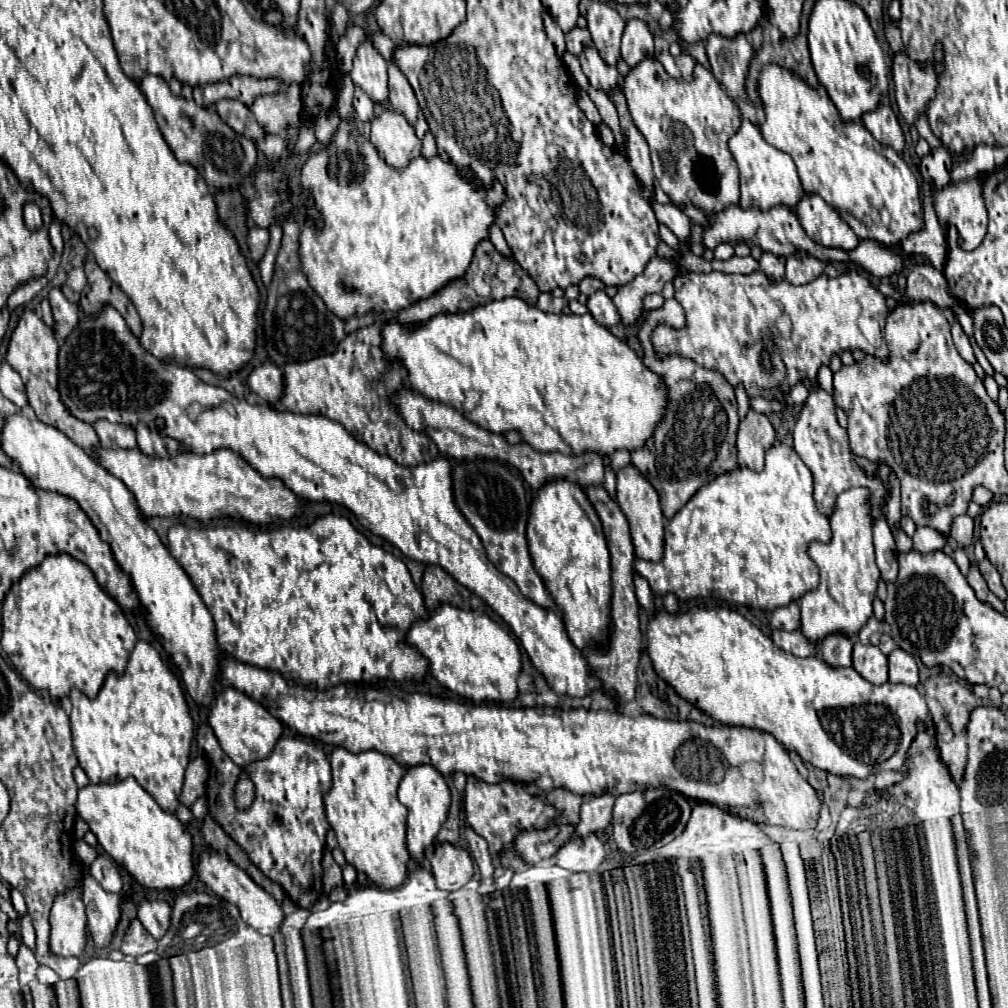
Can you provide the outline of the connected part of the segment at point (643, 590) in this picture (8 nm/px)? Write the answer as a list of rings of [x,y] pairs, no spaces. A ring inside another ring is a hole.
[[[634,573],[634,587],[636,587],[636,597],[638,597],[638,603],[648,611],[652,613],[654,611],[654,601],[652,601],[652,591],[650,591],[650,585],[644,577],[640,577],[638,573]]]

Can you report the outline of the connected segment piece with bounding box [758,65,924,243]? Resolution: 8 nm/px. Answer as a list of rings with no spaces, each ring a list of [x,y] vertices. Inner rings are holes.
[[[768,65],[762,69],[758,93],[762,97],[762,109],[766,111],[766,121],[760,123],[766,141],[794,159],[804,191],[818,193],[828,205],[834,207],[834,211],[840,213],[848,225],[852,225],[852,231],[860,239],[872,237],[880,243],[898,243],[910,233],[922,229],[924,221],[920,221],[918,181],[894,149],[878,143],[862,123],[842,121],[828,95],[808,87],[792,71],[786,71],[778,65]]]

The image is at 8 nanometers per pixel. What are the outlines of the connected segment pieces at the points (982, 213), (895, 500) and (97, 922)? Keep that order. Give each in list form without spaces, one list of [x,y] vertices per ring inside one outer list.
[[[982,175],[972,177],[972,179],[964,179],[964,181],[952,181],[952,183],[948,183],[948,187],[932,191],[934,209],[936,209],[940,223],[952,223],[958,227],[960,247],[966,251],[972,251],[982,243],[982,239],[986,235],[986,225],[988,225],[988,215],[986,215],[986,207],[984,207],[980,179],[982,179]]]
[[[890,473],[891,498],[887,503],[886,521],[894,533],[899,529],[899,523],[902,518],[900,502],[900,481],[896,474]]]
[[[90,875],[82,879],[82,887],[88,915],[88,931],[94,939],[94,945],[104,949],[110,945],[116,925],[120,921],[120,897],[116,893],[106,893]]]

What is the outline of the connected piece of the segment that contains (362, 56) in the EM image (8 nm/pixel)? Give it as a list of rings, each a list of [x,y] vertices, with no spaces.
[[[370,41],[360,43],[350,77],[374,103],[384,103],[388,99],[386,61]]]

